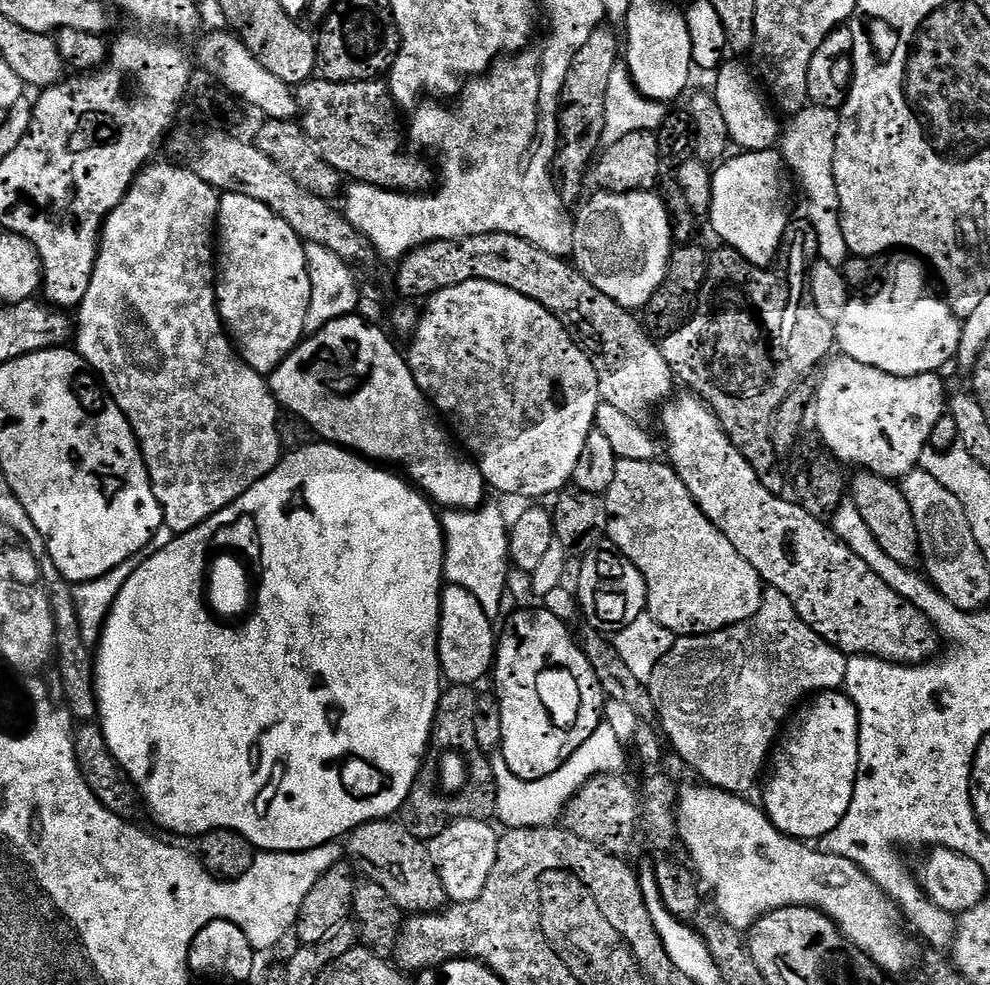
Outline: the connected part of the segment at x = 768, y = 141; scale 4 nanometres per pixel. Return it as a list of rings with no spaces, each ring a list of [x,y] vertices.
[[[734,58],[723,62],[715,73],[716,88],[713,87],[712,93],[725,115],[731,143],[743,151],[769,151],[777,145],[782,128],[772,114],[773,109],[757,77],[743,64]]]

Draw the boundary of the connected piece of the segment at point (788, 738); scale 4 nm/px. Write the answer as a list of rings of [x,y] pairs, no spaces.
[[[840,690],[813,695],[787,721],[770,756],[772,777],[762,807],[772,825],[805,842],[819,841],[837,828],[854,794],[859,745],[860,715],[855,699]]]

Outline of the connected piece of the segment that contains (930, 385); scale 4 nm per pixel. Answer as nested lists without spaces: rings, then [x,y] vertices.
[[[840,354],[835,358],[829,359],[823,365],[822,373],[824,377],[819,377],[816,385],[816,402],[814,405],[814,420],[816,416],[816,432],[820,435],[820,440],[825,449],[831,452],[841,464],[851,466],[857,464],[857,469],[873,472],[879,476],[886,476],[889,478],[903,478],[913,471],[921,463],[924,455],[924,449],[929,447],[929,440],[931,438],[931,431],[934,426],[938,425],[938,420],[946,414],[946,396],[944,398],[944,384],[939,379],[941,378],[937,373],[922,374],[921,376],[895,376],[894,374],[886,374],[882,370],[878,370],[874,366],[866,366],[862,362],[854,362],[854,358]]]

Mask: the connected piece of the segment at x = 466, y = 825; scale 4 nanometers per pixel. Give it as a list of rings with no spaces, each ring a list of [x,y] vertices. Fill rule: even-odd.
[[[459,820],[442,830],[438,838],[427,841],[428,853],[451,903],[469,904],[486,890],[486,878],[490,878],[490,870],[494,870],[500,841],[492,826],[487,820]]]

